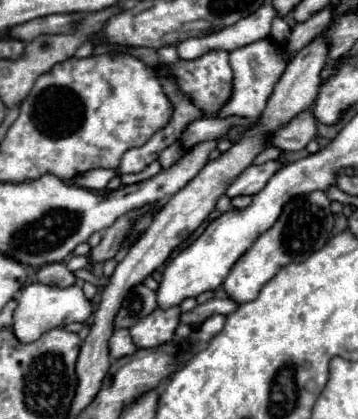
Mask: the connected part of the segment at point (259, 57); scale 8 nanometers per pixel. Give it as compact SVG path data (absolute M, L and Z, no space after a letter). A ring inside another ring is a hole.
M270 39L266 41L256 41L250 45L244 45L240 49L230 51L230 67L234 71L234 81L232 81L232 93L234 99L228 99L216 113L216 117L246 117L250 121L258 119L266 107L266 101L270 99L274 85L278 83L286 61L282 61L282 49L272 43Z

